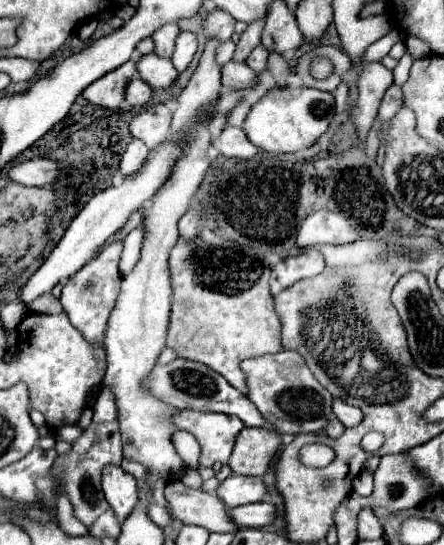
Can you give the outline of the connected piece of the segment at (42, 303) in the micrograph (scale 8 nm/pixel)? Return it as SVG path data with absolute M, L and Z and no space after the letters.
M46 294L46 296L40 296L36 304L30 304L30 310L32 312L46 312L46 314L60 314L62 304L52 294Z

